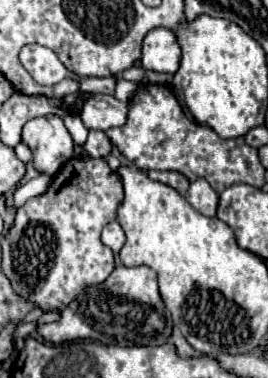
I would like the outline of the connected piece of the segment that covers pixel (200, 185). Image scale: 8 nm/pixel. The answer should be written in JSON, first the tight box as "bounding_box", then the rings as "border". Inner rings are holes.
{"bounding_box":[186,179,218,217],"border":[[[196,179],[194,183],[190,183],[190,189],[186,193],[186,201],[202,215],[206,217],[214,217],[216,215],[216,207],[218,207],[218,193],[210,187],[210,183],[206,179]]]}

